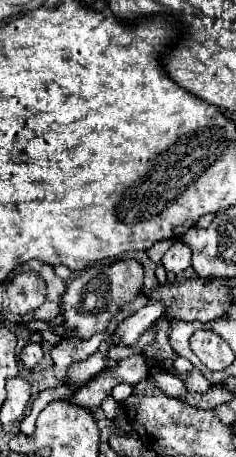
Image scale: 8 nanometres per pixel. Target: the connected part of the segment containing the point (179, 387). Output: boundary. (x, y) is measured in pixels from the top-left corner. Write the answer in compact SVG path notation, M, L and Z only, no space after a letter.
M158 373L152 375L154 383L157 387L166 392L168 396L174 396L174 398L180 398L182 394L186 394L186 386L182 384L182 381L171 373Z

